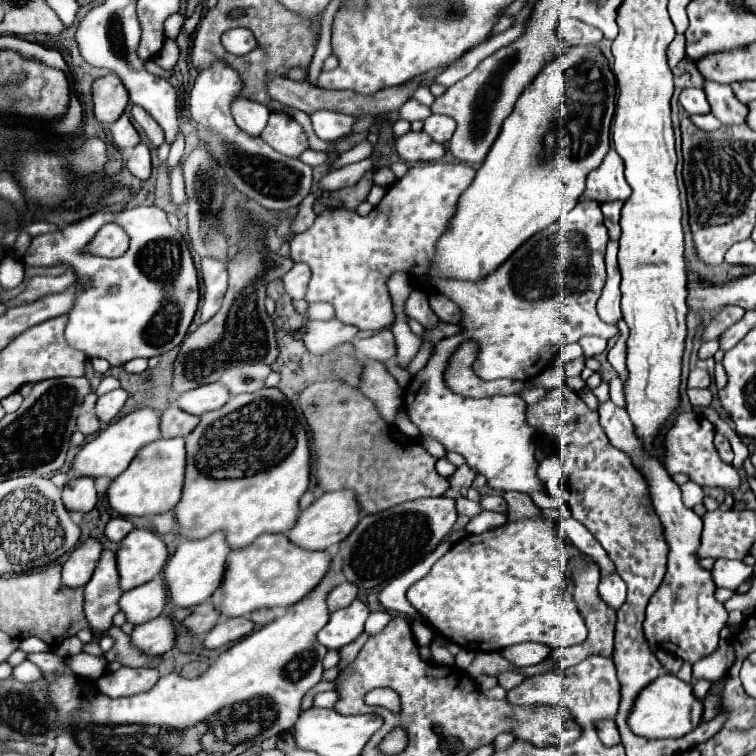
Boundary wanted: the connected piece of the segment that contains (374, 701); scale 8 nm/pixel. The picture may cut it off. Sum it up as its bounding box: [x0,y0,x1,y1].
[365,689,401,715]

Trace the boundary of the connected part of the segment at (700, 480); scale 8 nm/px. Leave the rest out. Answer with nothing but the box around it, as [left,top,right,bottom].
[663,413,739,487]

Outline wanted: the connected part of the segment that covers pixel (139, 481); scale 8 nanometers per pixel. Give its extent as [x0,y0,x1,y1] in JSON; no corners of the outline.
[107,437,185,517]

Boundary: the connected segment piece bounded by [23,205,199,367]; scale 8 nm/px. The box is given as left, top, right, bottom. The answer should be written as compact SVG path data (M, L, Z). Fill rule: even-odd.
M155 205L119 213L95 213L57 233L39 235L23 261L35 267L67 263L75 269L85 287L77 291L65 337L89 357L107 359L111 367L123 367L131 359L149 359L175 349L183 341L199 305L197 269L189 247L181 231L167 221L165 211ZM107 223L117 223L129 235L129 249L115 259L85 251L95 233Z

